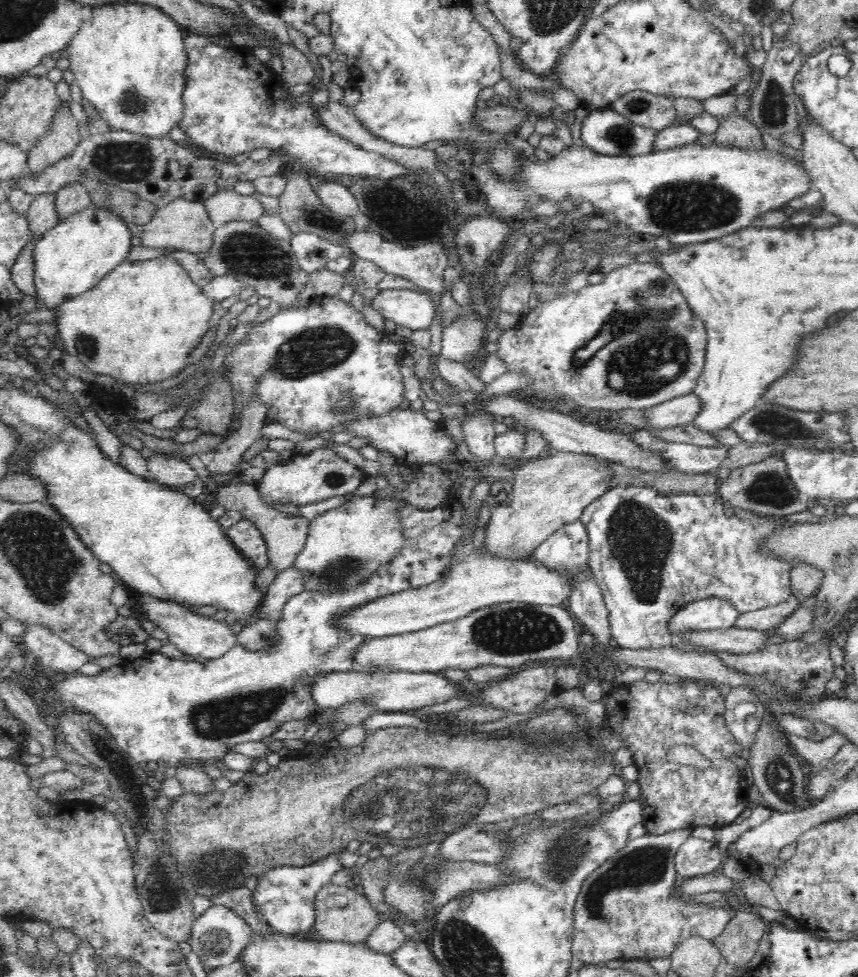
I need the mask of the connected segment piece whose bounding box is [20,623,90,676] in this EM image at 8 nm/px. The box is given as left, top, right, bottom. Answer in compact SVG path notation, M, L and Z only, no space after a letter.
M40 623L25 625L20 641L26 644L26 648L44 670L63 672L71 676L78 674L77 670L90 661L86 653L68 644L48 625Z

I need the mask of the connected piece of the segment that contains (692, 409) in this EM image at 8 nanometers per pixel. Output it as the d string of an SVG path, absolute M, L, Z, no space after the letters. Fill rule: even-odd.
M695 392L658 404L647 412L647 420L655 428L676 428L694 423L703 410L703 401Z

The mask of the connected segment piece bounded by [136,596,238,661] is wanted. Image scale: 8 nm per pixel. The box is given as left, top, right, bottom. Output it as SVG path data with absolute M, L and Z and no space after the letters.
M140 596L136 602L145 619L156 622L156 626L166 630L169 642L175 644L184 654L194 656L197 660L212 660L224 656L237 645L238 629L228 620L217 620L214 616L204 616L173 601L160 600L153 596Z

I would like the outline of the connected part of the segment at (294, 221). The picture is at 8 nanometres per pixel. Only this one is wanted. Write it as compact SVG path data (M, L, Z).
M300 172L298 174L290 173L286 190L279 197L279 213L281 219L289 226L292 234L299 232L312 232L318 236L339 244L346 245L348 238L356 234L356 224L353 217L347 217L331 212L324 204L320 203L317 192L312 189L312 185L308 183L307 174Z

